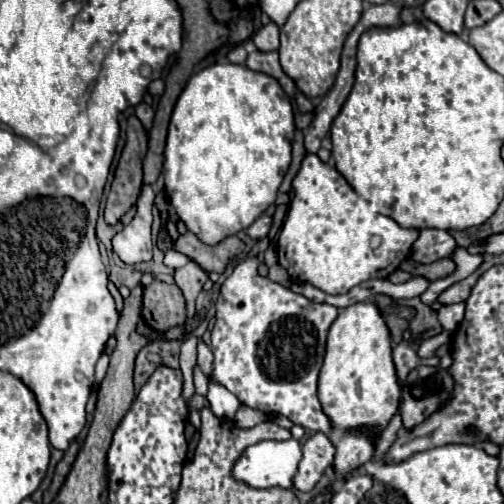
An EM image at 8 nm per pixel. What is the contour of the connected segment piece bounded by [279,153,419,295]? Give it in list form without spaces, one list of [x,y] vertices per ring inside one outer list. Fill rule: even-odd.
[[[307,153],[305,159],[301,161],[301,167],[293,177],[291,187],[295,195],[289,203],[283,227],[279,231],[281,267],[287,269],[291,279],[301,281],[301,283],[311,283],[313,287],[329,295],[347,293],[351,287],[367,279],[389,277],[393,271],[399,269],[401,261],[407,257],[409,249],[419,237],[417,229],[403,229],[391,217],[385,217],[373,211],[369,203],[353,191],[353,187],[343,179],[343,175],[331,163],[323,163],[313,153]]]

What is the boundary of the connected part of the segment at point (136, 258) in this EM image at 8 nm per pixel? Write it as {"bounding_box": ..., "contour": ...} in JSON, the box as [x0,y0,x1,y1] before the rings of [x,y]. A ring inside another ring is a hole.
{"bounding_box":[113,185,155,264],"contour":[[[144,185],[136,202],[135,217],[129,225],[114,236],[113,248],[126,264],[148,262],[153,257],[151,224],[155,196],[153,188],[150,185]]]}

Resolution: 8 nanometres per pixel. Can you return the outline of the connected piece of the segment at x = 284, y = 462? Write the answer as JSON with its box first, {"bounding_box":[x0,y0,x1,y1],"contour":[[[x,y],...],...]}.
{"bounding_box":[231,439,303,489],"contour":[[[273,439],[259,441],[255,445],[249,445],[239,455],[239,459],[233,465],[231,475],[237,481],[241,481],[241,483],[245,483],[245,485],[249,485],[253,489],[269,489],[269,487],[291,489],[293,487],[293,477],[297,473],[297,465],[299,465],[301,457],[303,457],[301,445],[295,439],[287,439],[287,441],[273,441]]]}

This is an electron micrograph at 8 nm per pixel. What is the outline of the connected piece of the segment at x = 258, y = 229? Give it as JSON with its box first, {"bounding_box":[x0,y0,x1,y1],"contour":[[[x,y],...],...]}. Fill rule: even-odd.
{"bounding_box":[247,217,271,239],"contour":[[[259,217],[249,229],[247,229],[247,235],[251,237],[251,239],[261,239],[261,237],[265,237],[267,233],[269,233],[269,227],[271,227],[271,217]]]}

